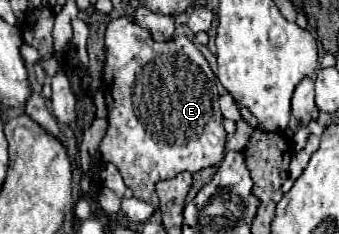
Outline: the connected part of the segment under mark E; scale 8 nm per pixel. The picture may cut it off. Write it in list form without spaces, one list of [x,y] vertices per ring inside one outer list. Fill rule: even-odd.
[[[125,17],[107,24],[105,49],[103,90],[109,106],[109,130],[101,142],[101,154],[105,162],[119,168],[133,196],[157,210],[159,202],[153,192],[159,180],[173,178],[183,170],[193,174],[223,160],[225,130],[215,74],[189,38],[153,42],[149,32]],[[163,46],[173,46],[173,50],[163,54],[159,50]],[[179,72],[185,74],[185,80],[179,78]]]

